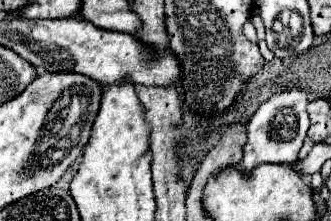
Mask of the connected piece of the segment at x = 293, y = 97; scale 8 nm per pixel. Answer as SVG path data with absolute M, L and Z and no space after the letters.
M301 89L283 91L265 101L247 123L247 141L243 145L243 159L239 163L243 173L251 173L261 163L285 163L291 165L299 159L299 149L309 129L307 117L307 95Z

